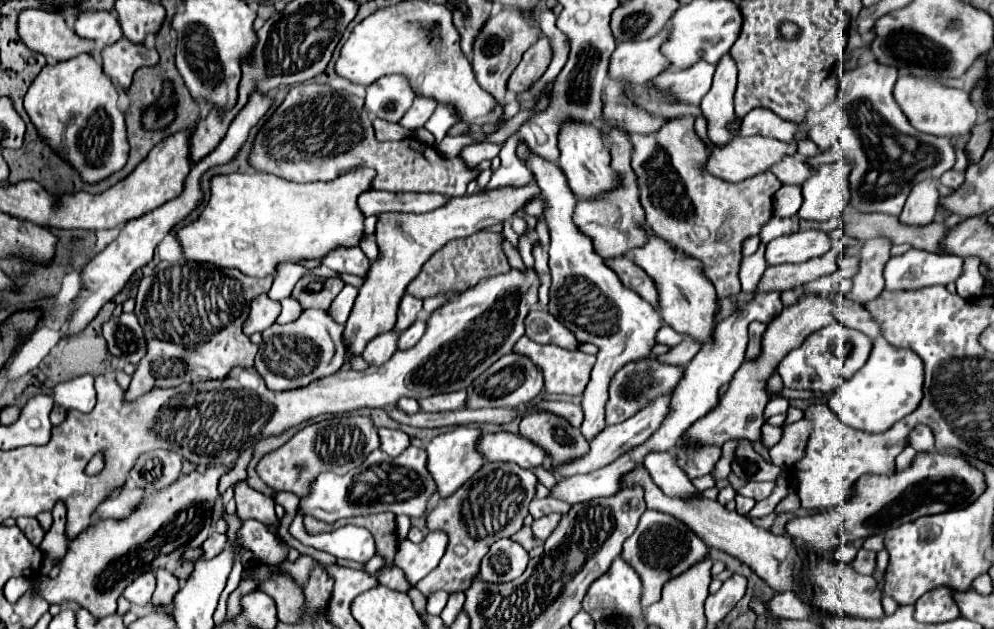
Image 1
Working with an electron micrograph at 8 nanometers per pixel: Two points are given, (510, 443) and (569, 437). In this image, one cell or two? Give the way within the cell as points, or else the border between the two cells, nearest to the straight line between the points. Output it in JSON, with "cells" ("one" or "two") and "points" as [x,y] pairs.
{"cells":"two","points":[[520,433],[524,437],[528,437],[528,439],[536,441],[538,445],[541,445],[541,448],[544,448],[549,453],[549,464]]}

